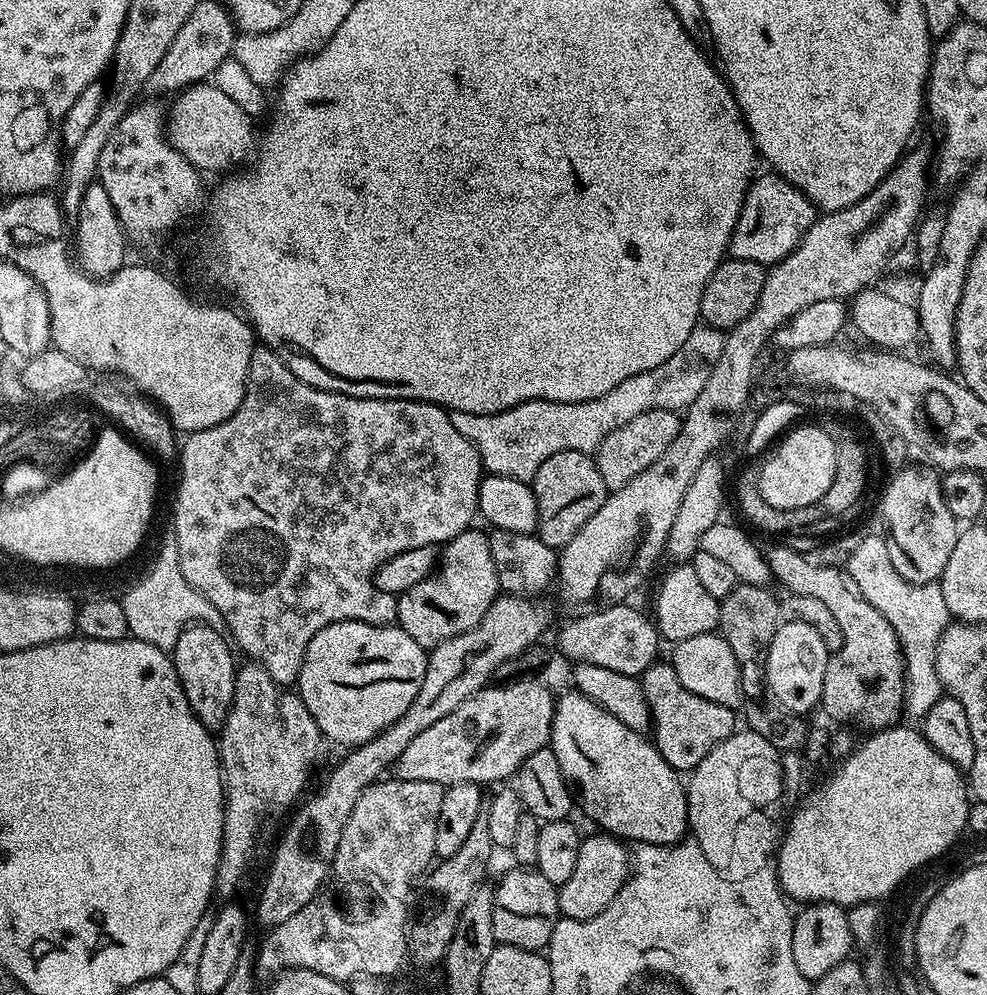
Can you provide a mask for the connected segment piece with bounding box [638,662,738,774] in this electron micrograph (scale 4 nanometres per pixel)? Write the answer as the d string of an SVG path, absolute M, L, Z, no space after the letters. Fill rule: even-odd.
M670 662L652 664L640 673L638 679L652 715L651 739L662 758L666 758L666 762L677 772L691 773L706 754L710 754L720 742L737 731L737 713L726 706L718 706L718 702L710 702L710 698L690 694L690 690L678 682L678 674Z

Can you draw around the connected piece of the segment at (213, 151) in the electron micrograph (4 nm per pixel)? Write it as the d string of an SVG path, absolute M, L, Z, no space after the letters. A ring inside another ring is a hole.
M192 84L173 100L176 101L173 102L172 108L170 104L166 112L168 141L175 146L178 154L187 158L201 173L227 173L243 165L243 160L248 155L248 159L253 155L254 141L257 139L256 132L252 129L253 117L248 116L246 110L237 106L227 94L222 94L216 84Z

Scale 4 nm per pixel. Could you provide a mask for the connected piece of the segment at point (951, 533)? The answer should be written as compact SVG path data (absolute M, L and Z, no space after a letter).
M905 466L895 473L896 476L884 488L884 497L880 500L880 520L884 523L887 539L890 541L890 562L894 570L915 585L931 585L939 581L942 570L954 551L954 542L958 531L958 522L946 506L944 491L940 485L941 473L931 466L911 468Z

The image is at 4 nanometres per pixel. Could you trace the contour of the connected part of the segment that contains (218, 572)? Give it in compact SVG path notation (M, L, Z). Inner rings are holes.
M257 346L250 358L246 390L236 413L218 426L187 433L185 440L188 441L185 444L183 441L178 452L180 485L176 488L170 528L171 535L176 537L182 578L186 578L186 582L190 582L190 586L210 602L210 606L214 606L221 621L224 619L223 627L234 644L236 639L235 647L240 647L249 661L262 665L274 682L285 686L299 681L306 646L310 646L310 638L327 624L357 620L388 626L396 620L397 597L378 590L376 572L387 560L394 558L394 554L402 554L402 550L431 544L443 546L458 534L469 531L473 527L472 519L478 516L478 490L486 475L478 450L466 437L458 434L458 430L454 430L451 415L440 405L421 400L358 398L315 388L295 376L274 350L263 346Z

